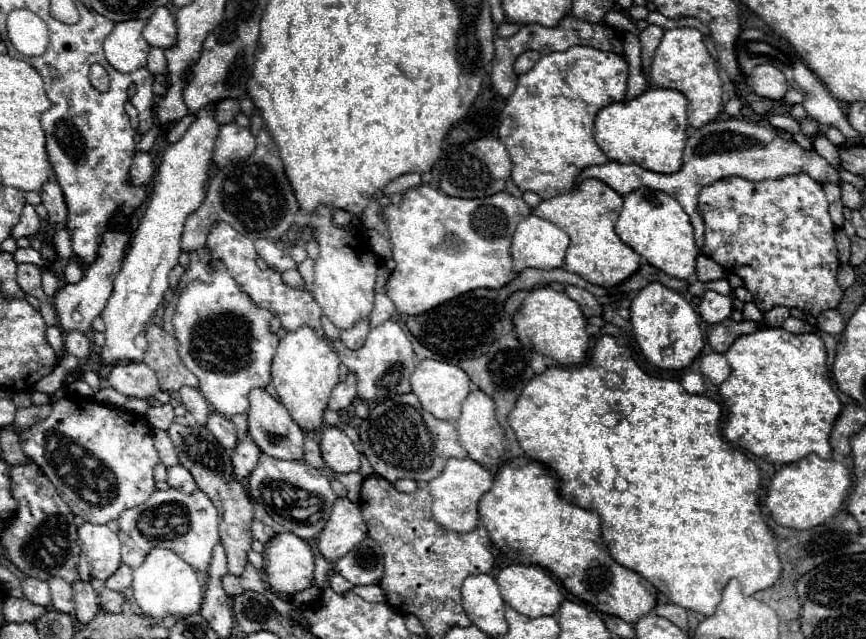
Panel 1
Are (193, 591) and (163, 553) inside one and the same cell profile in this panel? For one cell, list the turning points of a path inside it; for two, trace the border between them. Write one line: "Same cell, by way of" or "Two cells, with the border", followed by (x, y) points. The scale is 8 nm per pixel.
Same cell, by way of (164, 572)

